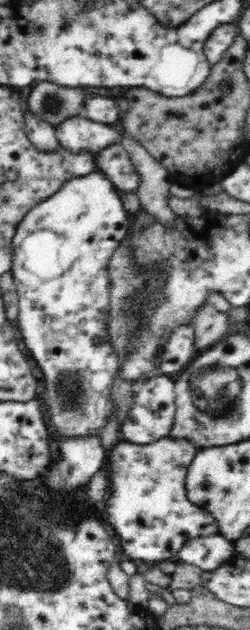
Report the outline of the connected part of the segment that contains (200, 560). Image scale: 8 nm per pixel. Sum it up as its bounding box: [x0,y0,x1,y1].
[175,533,234,572]

